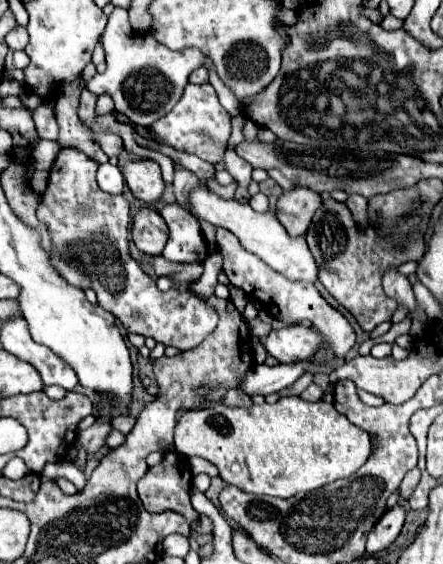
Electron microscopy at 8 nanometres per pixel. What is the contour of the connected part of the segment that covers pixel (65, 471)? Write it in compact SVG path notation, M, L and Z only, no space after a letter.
M55 461L55 463L51 463L51 465L45 465L45 469L43 469L43 477L47 477L47 479L51 479L51 481L55 481L55 479L59 479L59 477L65 477L65 479L69 479L77 489L83 489L85 487L85 475L73 465L73 463L69 463L69 461Z

